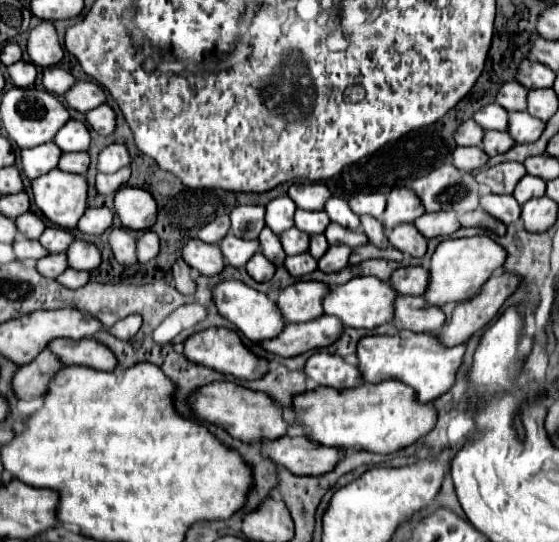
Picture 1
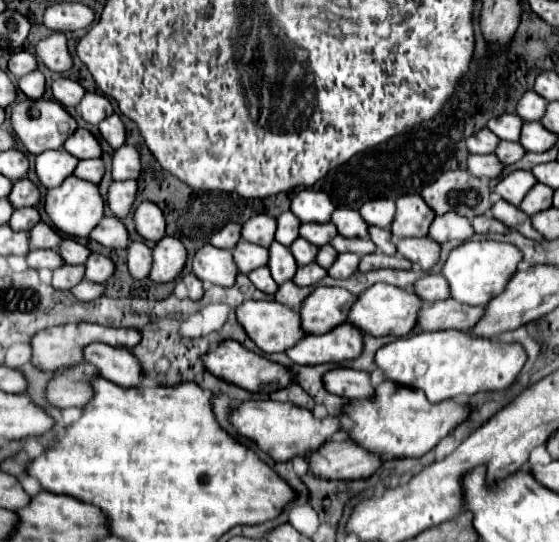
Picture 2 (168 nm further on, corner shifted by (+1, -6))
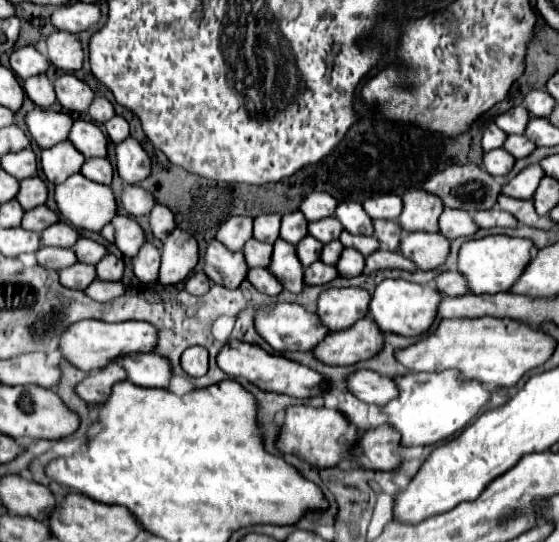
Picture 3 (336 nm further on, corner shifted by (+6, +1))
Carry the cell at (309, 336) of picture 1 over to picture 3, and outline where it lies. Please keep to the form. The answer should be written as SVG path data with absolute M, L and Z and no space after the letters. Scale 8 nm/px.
M365 316L347 330L327 334L313 354L331 366L351 366L379 354L383 342L383 332L369 320L369 316Z

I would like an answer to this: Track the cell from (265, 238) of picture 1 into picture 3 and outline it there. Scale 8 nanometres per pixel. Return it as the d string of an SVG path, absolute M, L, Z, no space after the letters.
M281 238L275 242L269 270L277 276L277 280L283 284L285 290L289 290L293 294L303 292L303 288L305 288L303 264L297 260L297 250L293 244L289 244Z

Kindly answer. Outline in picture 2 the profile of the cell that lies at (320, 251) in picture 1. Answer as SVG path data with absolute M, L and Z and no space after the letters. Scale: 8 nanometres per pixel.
M324 245L324 247L320 247L320 249L318 249L318 255L316 255L316 263L318 263L320 267L328 269L328 267L334 263L336 255L338 255L338 253L334 251L334 247L330 247L330 245Z

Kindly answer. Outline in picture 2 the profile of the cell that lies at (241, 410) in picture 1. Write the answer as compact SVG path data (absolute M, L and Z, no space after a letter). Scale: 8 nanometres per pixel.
M244 401L230 409L228 421L238 435L254 441L274 461L304 457L306 451L314 451L338 431L336 417L326 417L320 421L308 409L296 407L292 403L278 403L278 401Z

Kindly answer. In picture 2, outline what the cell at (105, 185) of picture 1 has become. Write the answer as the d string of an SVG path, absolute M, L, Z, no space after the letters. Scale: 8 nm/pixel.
M112 181L108 187L108 207L116 217L124 217L130 213L132 205L136 201L136 181Z

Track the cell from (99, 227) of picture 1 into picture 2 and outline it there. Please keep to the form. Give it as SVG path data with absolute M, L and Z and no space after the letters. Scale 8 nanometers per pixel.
M104 217L102 223L98 223L98 227L94 227L94 231L90 231L90 239L102 243L104 247L126 249L128 231L118 217Z

